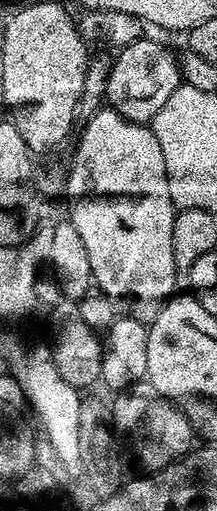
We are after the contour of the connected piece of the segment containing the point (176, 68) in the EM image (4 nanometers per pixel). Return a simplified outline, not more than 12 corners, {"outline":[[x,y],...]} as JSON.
{"outline":[[145,36],[110,62],[106,102],[151,123],[182,85],[177,55]]}

